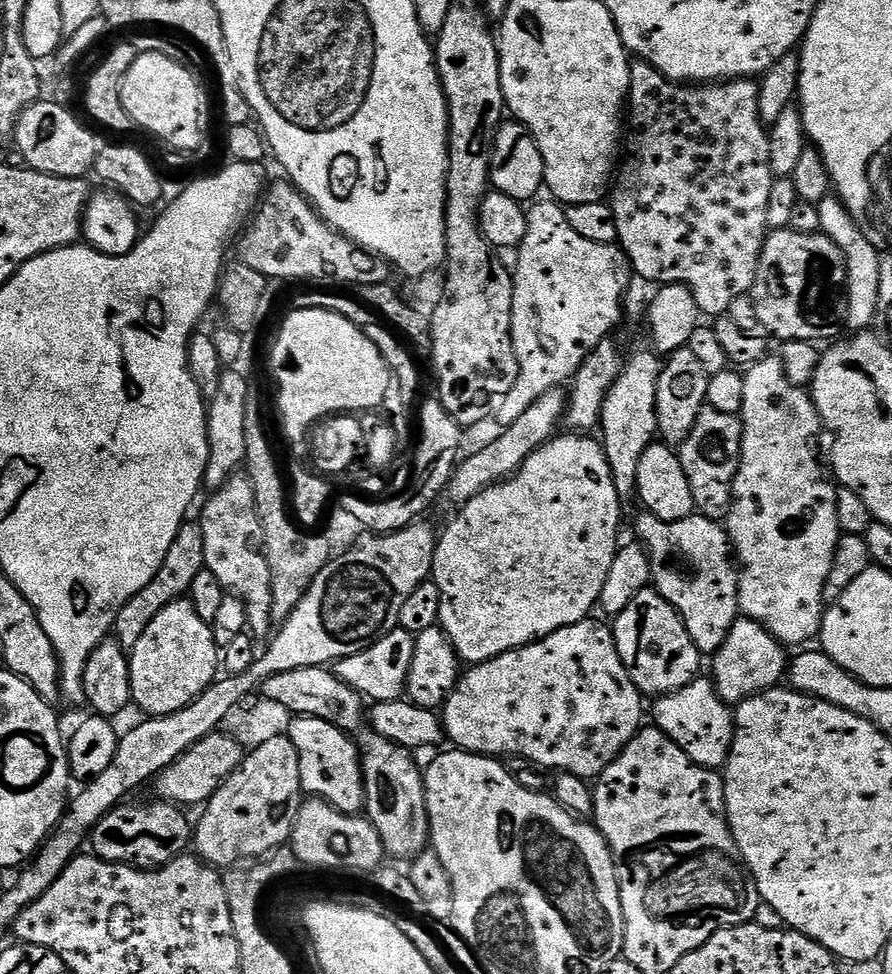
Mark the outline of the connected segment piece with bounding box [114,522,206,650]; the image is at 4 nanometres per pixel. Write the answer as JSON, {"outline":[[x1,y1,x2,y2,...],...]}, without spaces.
{"outline":[[185,522,178,530,178,534,174,534,174,542,170,542,170,550,158,574,154,574,150,583,142,590,138,590,138,594,134,594,134,598,130,598,130,602,126,602,126,606,118,610,114,639,124,649,131,650,138,646,138,638,146,634,146,626,150,626,150,622,154,622,154,618,158,618,158,614,162,614,162,610,170,606,170,602,187,597,191,593,194,577,204,569,205,554,206,546,202,546,202,530,199,523]]}

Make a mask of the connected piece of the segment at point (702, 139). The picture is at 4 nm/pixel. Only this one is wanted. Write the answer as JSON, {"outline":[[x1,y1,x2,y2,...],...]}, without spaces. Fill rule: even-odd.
{"outline":[[643,62,631,65,632,77,626,101,626,139,622,144,622,159,614,172,610,185,610,203,614,210,614,222,618,222,618,244,628,256,631,271,655,286,686,284,692,289,694,302,705,317,725,315,734,298,747,296,756,281,760,252,764,248,764,237,770,229,766,222,766,205,770,203,770,186,774,179,770,166,770,142,768,128,758,114,757,81,752,78,726,80,723,82,673,82,658,70]]}

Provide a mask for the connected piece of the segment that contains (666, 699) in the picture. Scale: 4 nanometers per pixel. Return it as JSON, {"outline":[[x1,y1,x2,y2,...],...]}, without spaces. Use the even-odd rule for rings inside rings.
{"outline":[[697,678,677,689,666,692,651,705,650,720,664,732,698,766,713,770,723,769,732,749,734,712,716,692,716,685,708,678]]}

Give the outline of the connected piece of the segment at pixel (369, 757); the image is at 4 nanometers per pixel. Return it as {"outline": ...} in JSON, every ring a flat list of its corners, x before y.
{"outline":[[365,730,358,736,360,753,360,769,364,775,364,807,366,818,378,830,380,840,384,843,384,851,389,857,405,856,411,858,425,851,430,840,428,827,428,807,424,797,424,773,421,765,412,761,413,753,407,748,400,748,394,742,382,738,377,732]]}

